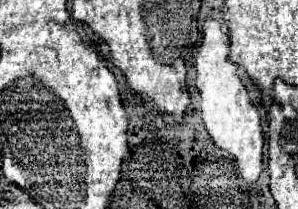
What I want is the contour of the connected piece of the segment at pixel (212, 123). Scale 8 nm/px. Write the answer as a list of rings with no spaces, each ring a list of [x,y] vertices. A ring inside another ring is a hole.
[[[209,16],[203,26],[203,40],[195,58],[197,80],[195,86],[201,96],[201,118],[205,130],[213,138],[213,142],[227,150],[233,160],[237,160],[241,168],[241,176],[247,182],[257,182],[263,170],[263,130],[259,122],[259,112],[251,102],[249,90],[239,76],[239,66],[229,60],[229,34],[225,28],[225,20],[217,16]]]

